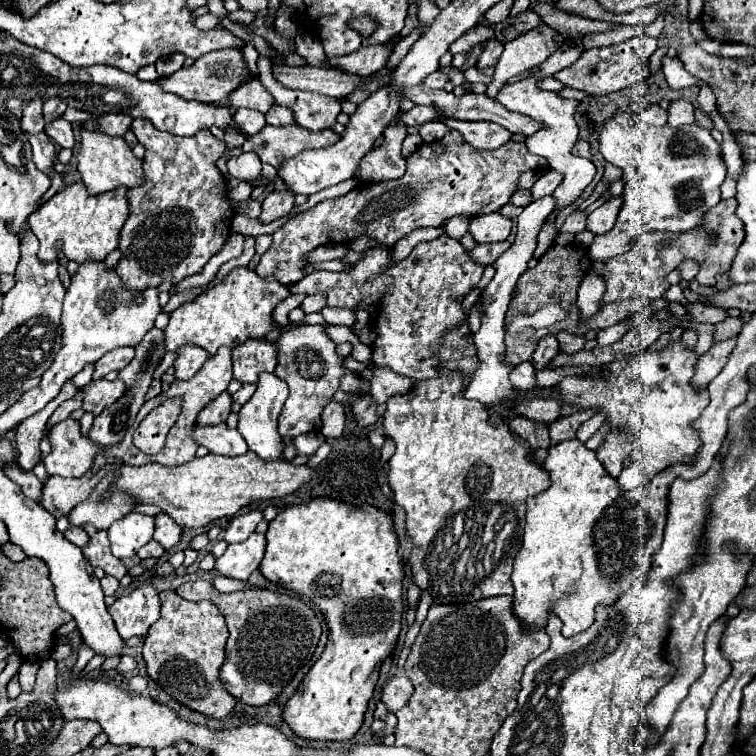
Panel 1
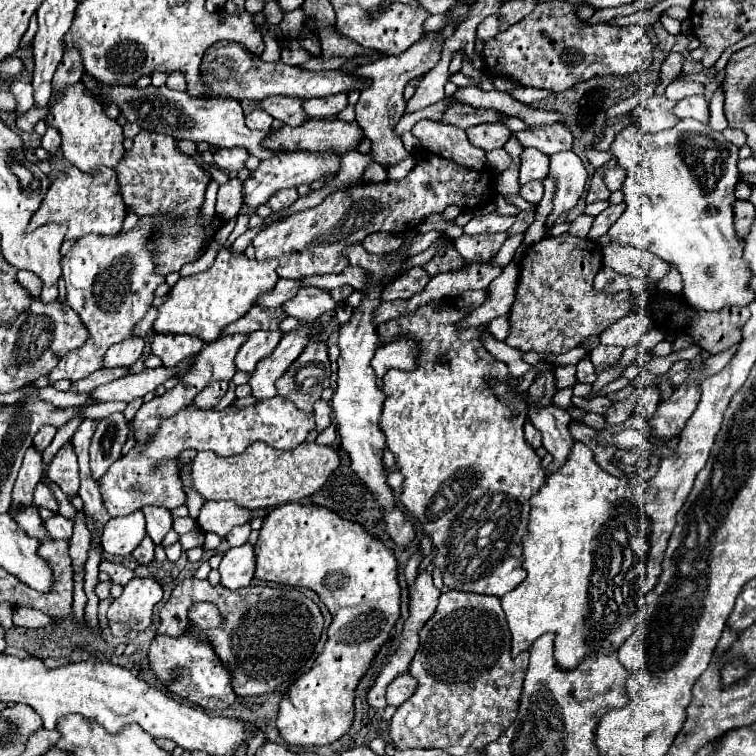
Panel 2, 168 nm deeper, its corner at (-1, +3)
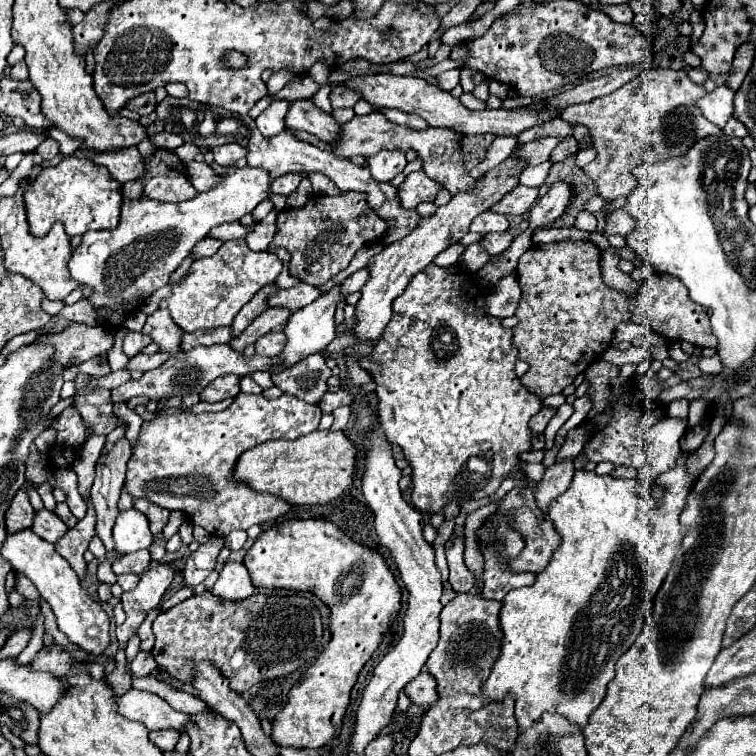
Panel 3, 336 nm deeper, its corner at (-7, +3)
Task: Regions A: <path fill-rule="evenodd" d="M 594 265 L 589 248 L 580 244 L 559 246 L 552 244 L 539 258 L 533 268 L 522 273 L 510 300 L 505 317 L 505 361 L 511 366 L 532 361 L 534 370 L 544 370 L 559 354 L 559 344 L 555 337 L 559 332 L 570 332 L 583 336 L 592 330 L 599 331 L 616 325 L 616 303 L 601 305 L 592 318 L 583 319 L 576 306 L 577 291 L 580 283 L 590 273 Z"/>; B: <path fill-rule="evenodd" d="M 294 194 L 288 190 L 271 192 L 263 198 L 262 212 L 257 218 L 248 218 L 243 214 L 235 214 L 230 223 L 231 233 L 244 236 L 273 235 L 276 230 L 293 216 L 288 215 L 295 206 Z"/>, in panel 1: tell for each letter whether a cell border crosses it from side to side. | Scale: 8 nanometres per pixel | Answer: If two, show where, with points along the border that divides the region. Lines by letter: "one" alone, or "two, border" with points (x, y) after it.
A: two, border (555, 336), (550, 335), (541, 338), (536, 344), (531, 359)
B: two, border (287, 215), (281, 215), (268, 223), (258, 220)

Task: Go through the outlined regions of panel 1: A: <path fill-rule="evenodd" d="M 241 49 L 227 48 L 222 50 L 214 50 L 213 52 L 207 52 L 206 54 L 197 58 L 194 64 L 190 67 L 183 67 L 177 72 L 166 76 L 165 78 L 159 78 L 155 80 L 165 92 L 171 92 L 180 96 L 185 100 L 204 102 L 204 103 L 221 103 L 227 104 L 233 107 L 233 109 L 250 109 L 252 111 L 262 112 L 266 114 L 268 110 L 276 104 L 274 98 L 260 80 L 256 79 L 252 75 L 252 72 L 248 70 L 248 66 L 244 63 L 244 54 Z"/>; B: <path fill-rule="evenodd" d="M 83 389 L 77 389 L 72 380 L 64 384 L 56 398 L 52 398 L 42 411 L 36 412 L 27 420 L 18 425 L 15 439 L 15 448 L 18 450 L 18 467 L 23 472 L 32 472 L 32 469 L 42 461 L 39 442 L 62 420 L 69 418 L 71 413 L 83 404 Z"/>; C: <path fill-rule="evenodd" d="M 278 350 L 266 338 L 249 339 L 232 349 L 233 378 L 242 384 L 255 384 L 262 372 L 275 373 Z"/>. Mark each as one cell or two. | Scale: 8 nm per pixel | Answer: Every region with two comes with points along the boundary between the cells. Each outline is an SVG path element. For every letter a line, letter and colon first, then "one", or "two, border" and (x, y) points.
A: two, border (255, 78), (242, 83), (228, 97), (227, 102)
B: two, border (77, 389), (52, 413), (46, 422), (46, 431)
C: one

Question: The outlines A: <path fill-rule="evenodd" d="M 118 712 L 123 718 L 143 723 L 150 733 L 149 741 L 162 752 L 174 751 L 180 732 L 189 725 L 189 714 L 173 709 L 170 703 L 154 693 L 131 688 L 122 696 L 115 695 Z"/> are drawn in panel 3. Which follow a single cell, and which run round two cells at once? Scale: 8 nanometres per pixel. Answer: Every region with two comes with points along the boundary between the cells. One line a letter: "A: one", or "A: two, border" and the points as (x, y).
A: two, border (150, 731), (174, 728), (179, 732)

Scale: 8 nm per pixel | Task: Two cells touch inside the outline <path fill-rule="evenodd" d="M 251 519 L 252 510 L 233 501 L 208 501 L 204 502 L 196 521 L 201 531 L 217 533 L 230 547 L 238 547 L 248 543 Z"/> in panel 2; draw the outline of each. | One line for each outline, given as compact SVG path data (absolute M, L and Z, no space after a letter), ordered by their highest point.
M208 501L204 502L196 521L198 529L217 533L223 539L233 527L244 525L251 519L252 510L233 501Z
M249 522L244 525L233 527L233 529L231 529L223 538L223 541L230 545L230 547L238 547L244 543L248 543L247 539L249 539L250 533L252 532L251 529Z

